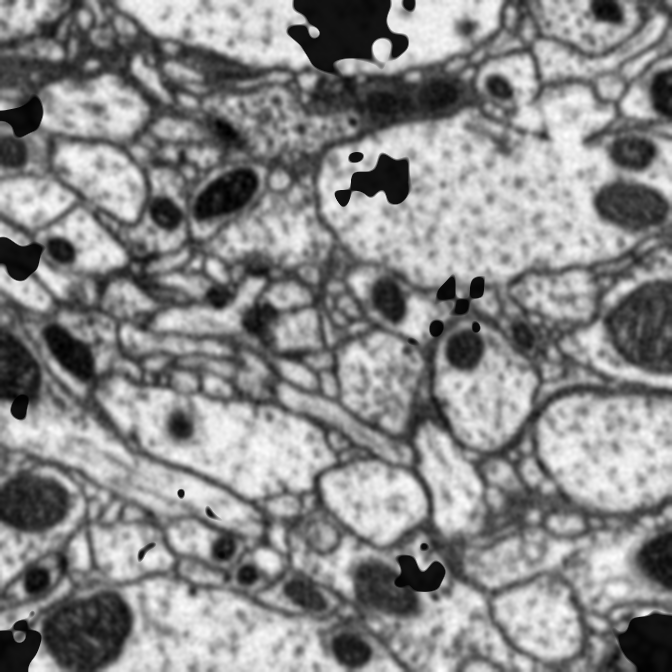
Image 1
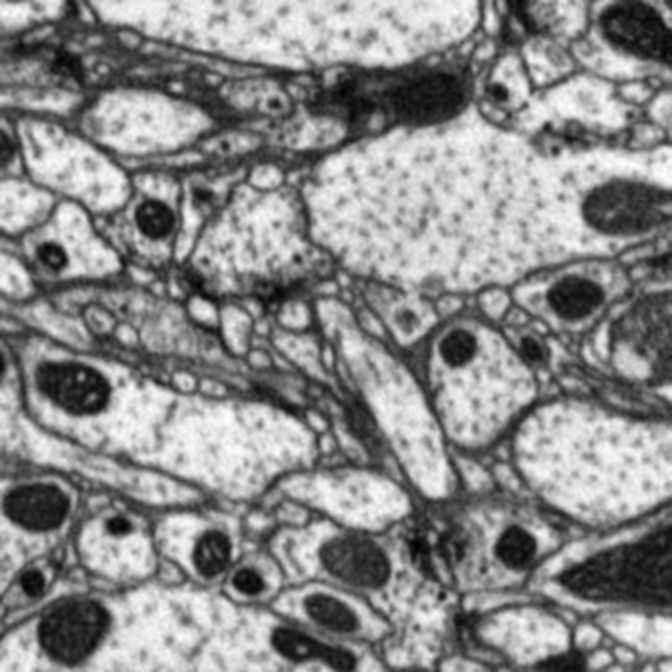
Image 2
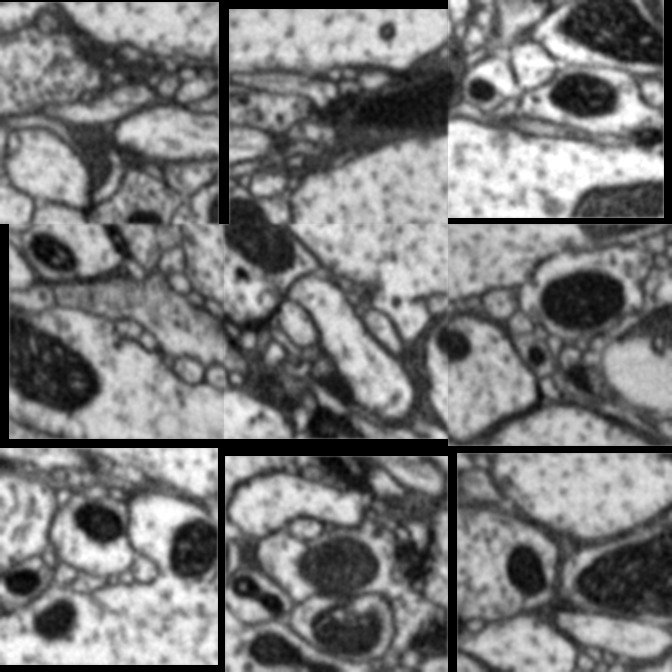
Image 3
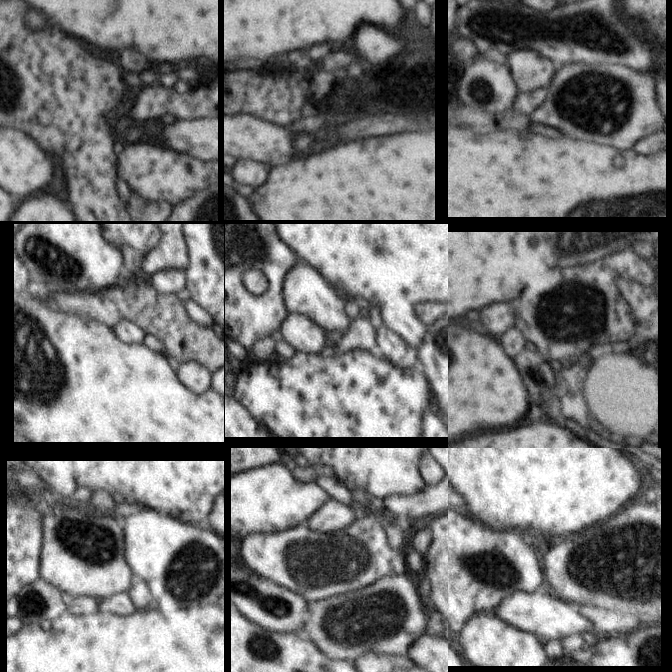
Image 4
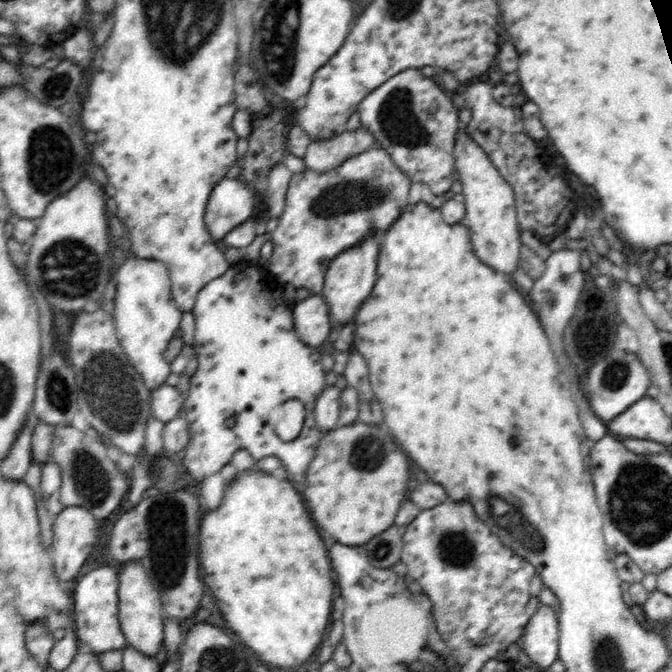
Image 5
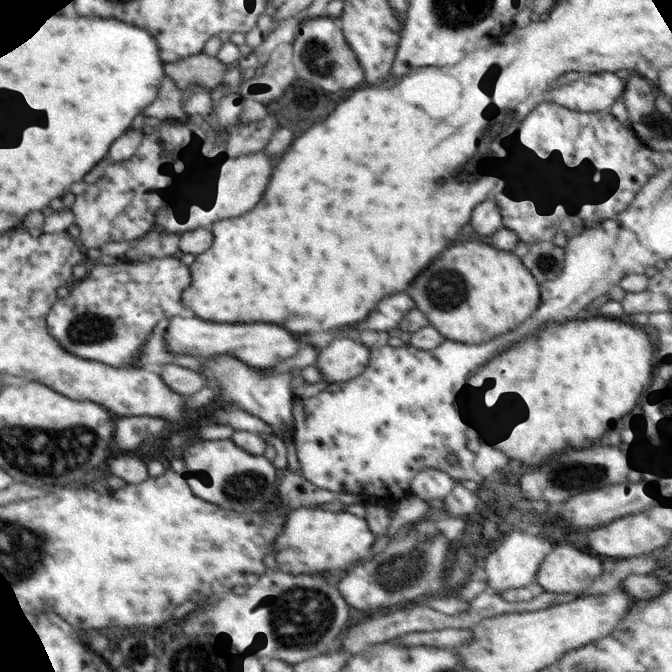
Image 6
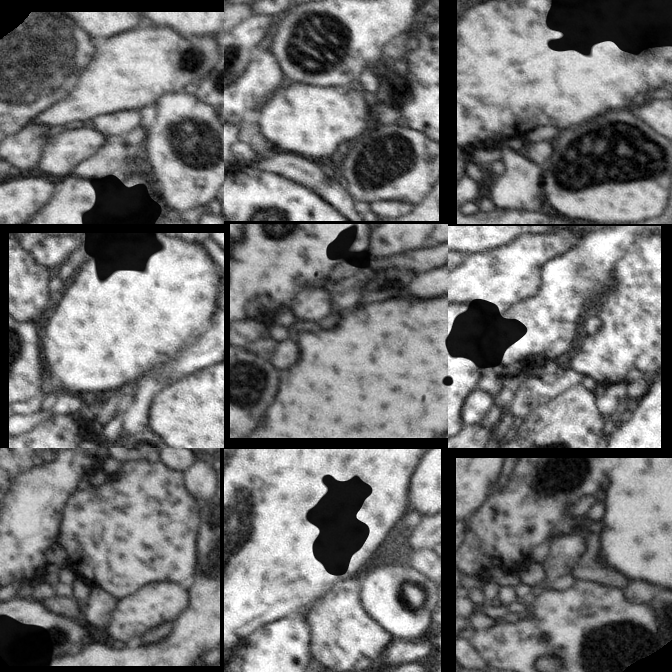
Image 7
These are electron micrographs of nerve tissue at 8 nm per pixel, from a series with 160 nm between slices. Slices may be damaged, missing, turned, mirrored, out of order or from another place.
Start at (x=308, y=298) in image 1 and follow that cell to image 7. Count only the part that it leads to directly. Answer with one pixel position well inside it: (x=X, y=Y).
(x=313, y=304)

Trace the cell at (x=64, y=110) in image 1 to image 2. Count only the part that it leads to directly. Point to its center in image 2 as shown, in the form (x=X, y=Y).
(x=129, y=122)

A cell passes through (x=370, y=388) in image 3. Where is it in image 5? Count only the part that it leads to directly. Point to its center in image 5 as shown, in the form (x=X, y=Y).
(x=350, y=277)

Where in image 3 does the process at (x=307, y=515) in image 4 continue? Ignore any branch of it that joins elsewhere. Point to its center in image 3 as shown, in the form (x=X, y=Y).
(x=262, y=505)

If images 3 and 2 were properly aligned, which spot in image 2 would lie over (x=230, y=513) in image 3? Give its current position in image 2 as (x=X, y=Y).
(x=229, y=506)

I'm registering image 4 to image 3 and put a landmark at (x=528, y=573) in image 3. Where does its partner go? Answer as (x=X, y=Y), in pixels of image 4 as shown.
(x=508, y=561)

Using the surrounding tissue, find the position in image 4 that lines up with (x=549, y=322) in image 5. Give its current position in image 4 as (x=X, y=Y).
(x=391, y=130)

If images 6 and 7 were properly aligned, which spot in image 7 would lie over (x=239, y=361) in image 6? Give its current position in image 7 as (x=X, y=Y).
(x=431, y=281)

